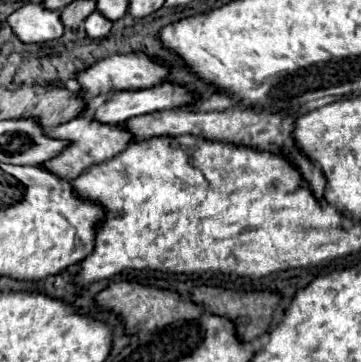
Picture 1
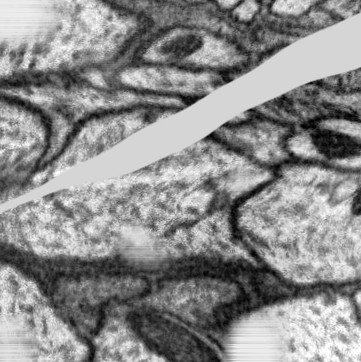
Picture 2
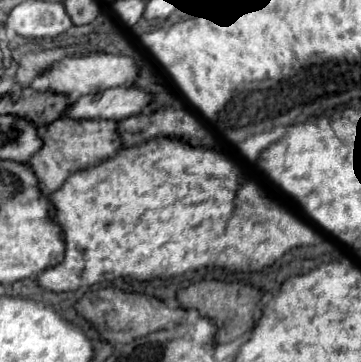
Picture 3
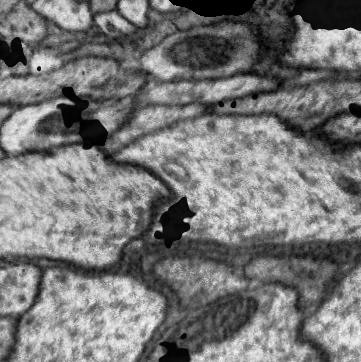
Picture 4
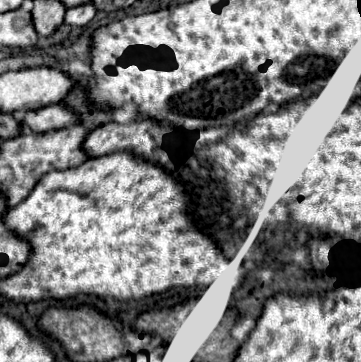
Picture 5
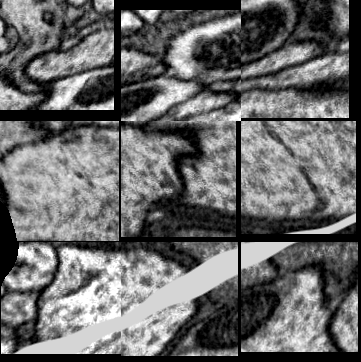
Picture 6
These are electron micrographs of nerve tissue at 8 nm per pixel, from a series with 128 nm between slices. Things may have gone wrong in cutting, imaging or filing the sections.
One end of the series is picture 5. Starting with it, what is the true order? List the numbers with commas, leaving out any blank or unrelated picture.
5, 3, 1, 2, 4, 6

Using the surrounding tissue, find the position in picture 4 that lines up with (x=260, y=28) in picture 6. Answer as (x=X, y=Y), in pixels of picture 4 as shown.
(x=275, y=38)

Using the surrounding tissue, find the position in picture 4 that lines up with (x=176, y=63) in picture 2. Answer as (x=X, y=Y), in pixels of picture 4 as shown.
(x=177, y=74)

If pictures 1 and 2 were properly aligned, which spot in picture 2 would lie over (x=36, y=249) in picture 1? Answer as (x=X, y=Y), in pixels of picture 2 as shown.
(x=337, y=266)

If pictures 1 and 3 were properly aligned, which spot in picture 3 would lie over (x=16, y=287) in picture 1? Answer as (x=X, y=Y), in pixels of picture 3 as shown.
(x=24, y=279)

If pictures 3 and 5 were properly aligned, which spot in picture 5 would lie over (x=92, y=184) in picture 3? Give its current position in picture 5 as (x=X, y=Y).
(x=78, y=181)

